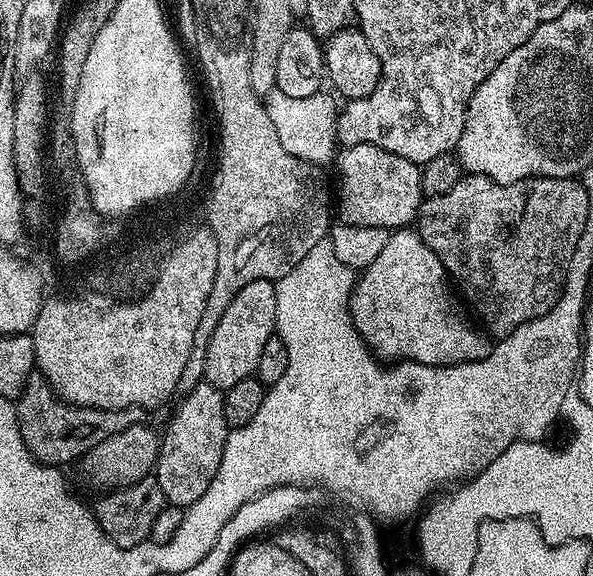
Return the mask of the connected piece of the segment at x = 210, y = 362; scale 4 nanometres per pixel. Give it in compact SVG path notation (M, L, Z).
M268 279L248 281L248 285L244 285L236 297L232 297L232 305L224 309L224 317L220 317L220 325L216 325L212 341L208 341L208 353L204 361L205 382L225 393L232 385L251 378L258 370L260 352L275 335L276 286Z

